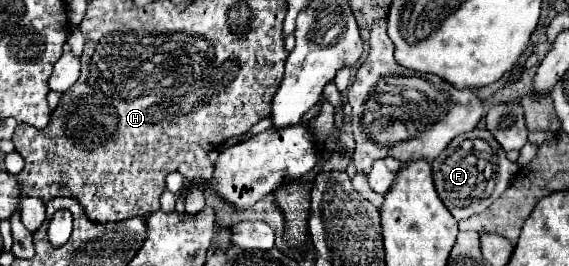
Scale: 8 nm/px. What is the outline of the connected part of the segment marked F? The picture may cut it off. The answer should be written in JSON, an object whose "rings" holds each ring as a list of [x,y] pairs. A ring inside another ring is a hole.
{"rings":[[[471,130],[449,142],[449,146],[433,160],[433,182],[445,208],[457,218],[465,220],[471,214],[487,210],[513,182],[519,172],[517,164],[509,162],[501,144],[489,134],[489,130]]]}

